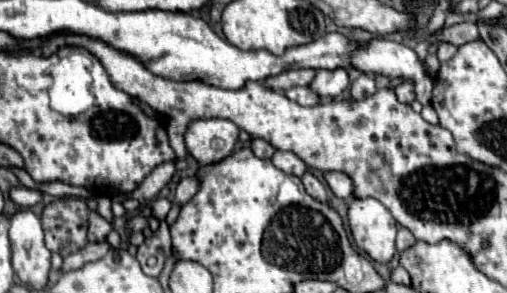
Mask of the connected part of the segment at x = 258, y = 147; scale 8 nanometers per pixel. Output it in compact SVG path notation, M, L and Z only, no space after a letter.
M254 138L252 140L252 152L258 156L258 158L272 158L272 154L274 154L274 146L272 144L268 144L266 140L260 140L260 138Z

